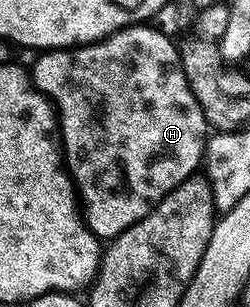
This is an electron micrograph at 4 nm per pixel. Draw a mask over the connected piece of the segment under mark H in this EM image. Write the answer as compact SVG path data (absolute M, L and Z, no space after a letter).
M132 24L119 30L116 34L110 34L109 37L103 38L99 42L91 42L88 46L76 46L66 50L48 50L40 53L35 65L30 67L29 73L35 87L51 99L55 112L59 115L59 136L63 147L63 161L81 199L81 213L87 227L100 240L116 238L118 234L125 232L125 228L137 224L137 220L144 218L166 194L173 192L173 188L177 188L185 179L192 177L198 171L195 169L198 166L200 169L201 163L204 161L209 125L202 114L201 106L190 90L185 72L182 70L180 47L173 43L175 42L170 37L155 30L150 24Z

